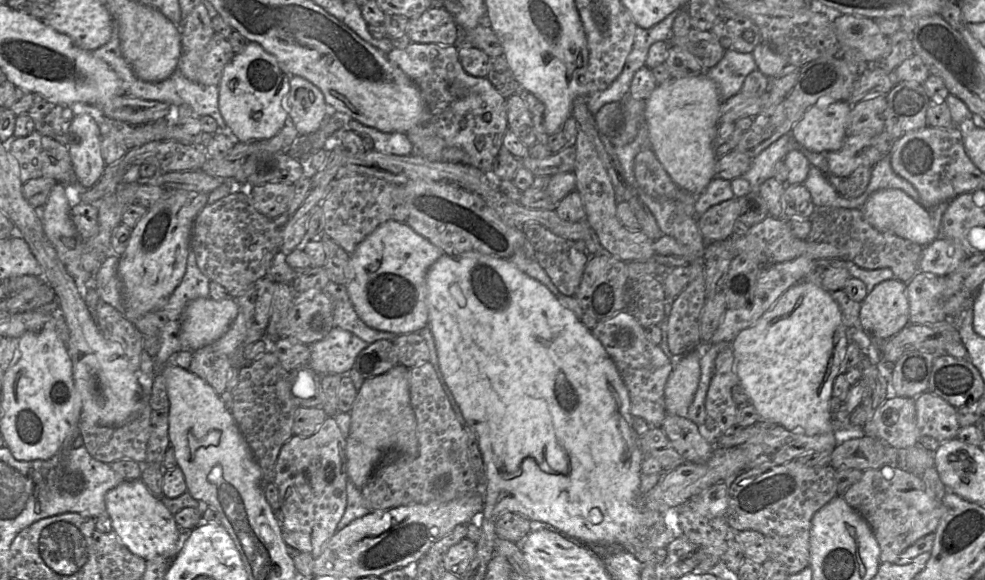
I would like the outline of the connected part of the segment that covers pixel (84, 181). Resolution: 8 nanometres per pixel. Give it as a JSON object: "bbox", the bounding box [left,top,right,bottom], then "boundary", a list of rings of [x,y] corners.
{"bbox":[69,114,106,189],"boundary":[[[88,114],[75,115],[69,127],[69,154],[77,183],[84,189],[95,185],[106,167],[101,156],[97,122]]]}

